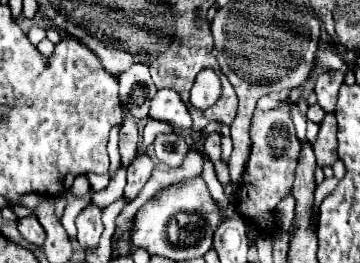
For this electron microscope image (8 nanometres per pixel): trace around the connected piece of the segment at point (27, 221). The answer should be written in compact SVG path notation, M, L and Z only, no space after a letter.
M32 216L20 218L20 220L18 220L18 230L22 232L22 236L24 236L28 242L32 242L32 244L36 244L36 246L42 246L42 242L44 242L44 238L46 238L46 232L44 232L42 224L40 224L36 218L32 218Z

